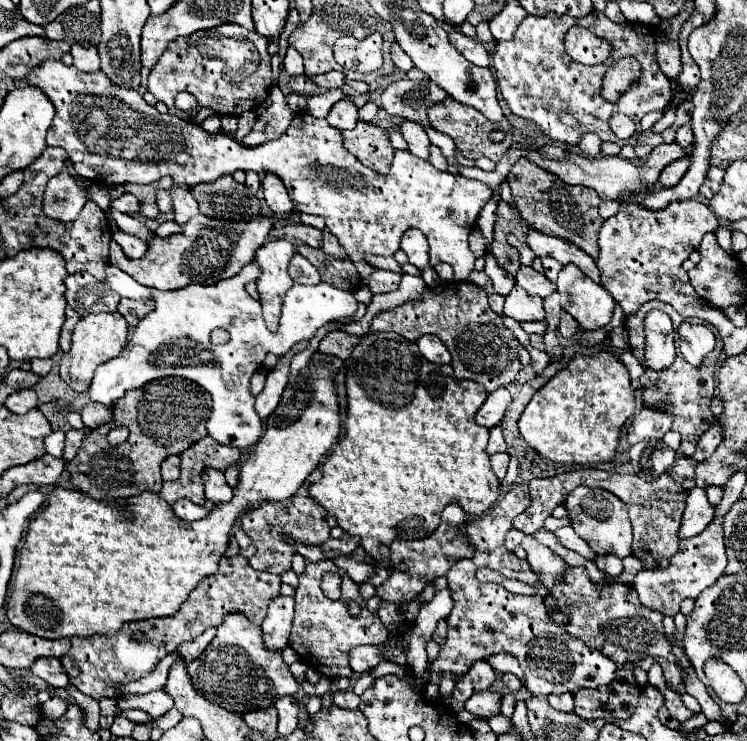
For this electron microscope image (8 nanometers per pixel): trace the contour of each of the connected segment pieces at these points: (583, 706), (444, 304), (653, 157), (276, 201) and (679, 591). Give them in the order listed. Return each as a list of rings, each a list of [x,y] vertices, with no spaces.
[[[619,667],[609,685],[575,693],[575,713],[583,719],[627,719],[637,707],[639,691],[631,669]]]
[[[441,283],[435,287],[427,287],[419,299],[407,301],[395,309],[381,311],[385,315],[375,315],[369,333],[377,331],[395,331],[407,341],[417,341],[421,335],[439,335],[443,345],[449,349],[453,357],[453,371],[457,379],[469,379],[483,383],[487,391],[495,391],[499,387],[507,387],[513,383],[519,373],[519,357],[517,347],[519,341],[513,333],[503,325],[501,317],[489,309],[487,293],[479,291],[473,283]]]
[[[515,143],[513,147],[509,147],[509,151],[505,151],[503,159],[497,163],[497,169],[493,173],[485,173],[485,171],[475,171],[475,167],[461,167],[461,173],[465,177],[475,177],[475,179],[481,179],[483,183],[487,183],[493,191],[497,191],[499,183],[507,177],[509,169],[513,167],[513,163],[516,163],[520,158],[525,157],[528,160],[536,163],[539,167],[543,167],[545,171],[551,171],[553,175],[557,175],[563,183],[567,185],[585,185],[585,187],[591,187],[597,193],[599,193],[600,199],[619,199],[623,193],[645,193],[647,189],[655,187],[657,185],[657,179],[659,179],[659,173],[673,161],[677,159],[683,159],[683,157],[691,157],[693,153],[693,147],[695,143],[691,143],[687,149],[685,147],[679,147],[677,143],[669,143],[669,145],[657,145],[651,153],[649,153],[649,161],[645,161],[643,165],[635,167],[631,161],[627,159],[621,159],[621,157],[595,157],[595,159],[587,159],[583,155],[577,155],[577,153],[571,153],[567,151],[567,159],[563,161],[557,161],[557,159],[547,159],[539,149],[533,149],[529,147],[527,143]]]
[[[265,173],[261,187],[265,193],[265,201],[273,213],[291,213],[293,211],[293,203],[287,195],[287,189],[275,173]]]
[[[713,519],[703,533],[689,539],[681,539],[679,551],[671,557],[671,565],[667,569],[639,571],[633,587],[637,589],[643,607],[675,617],[675,613],[679,612],[679,603],[687,597],[697,599],[701,591],[711,587],[725,573],[725,567],[727,567],[727,555],[723,543],[723,519]]]

